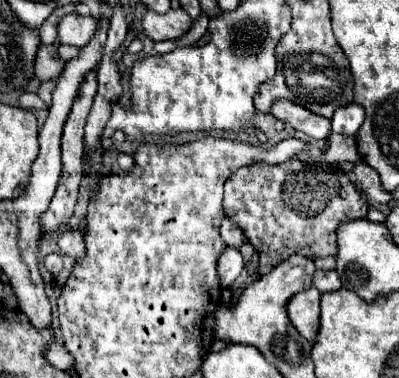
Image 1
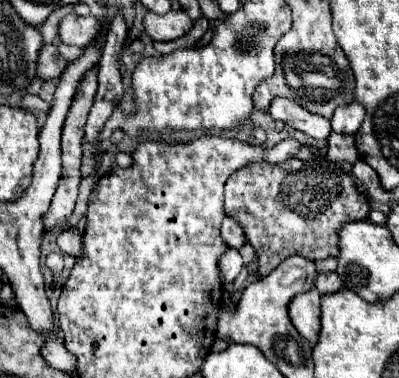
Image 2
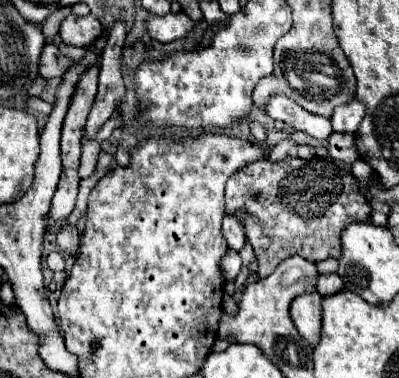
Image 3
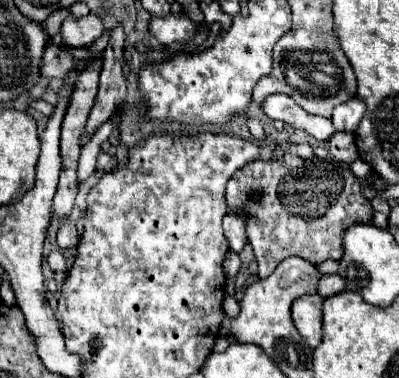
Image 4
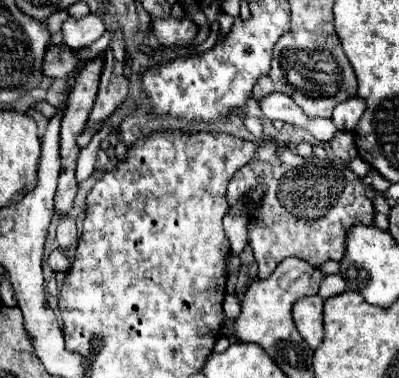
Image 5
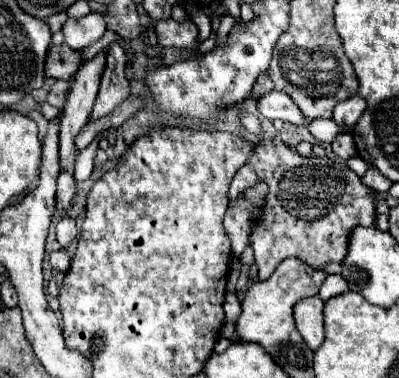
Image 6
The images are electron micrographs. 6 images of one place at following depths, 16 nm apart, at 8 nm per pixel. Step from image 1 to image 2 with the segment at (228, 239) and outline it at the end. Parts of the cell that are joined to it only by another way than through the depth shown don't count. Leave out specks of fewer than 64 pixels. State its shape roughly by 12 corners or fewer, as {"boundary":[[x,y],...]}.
{"boundary":[[226,216],[222,238],[234,250],[246,244],[242,226]]}

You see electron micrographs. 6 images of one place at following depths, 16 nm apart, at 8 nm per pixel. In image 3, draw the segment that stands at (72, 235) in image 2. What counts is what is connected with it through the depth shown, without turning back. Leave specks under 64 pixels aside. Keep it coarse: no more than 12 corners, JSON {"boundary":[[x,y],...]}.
{"boundary":[[64,222],[58,230],[58,246],[76,256],[80,236],[74,224]]}

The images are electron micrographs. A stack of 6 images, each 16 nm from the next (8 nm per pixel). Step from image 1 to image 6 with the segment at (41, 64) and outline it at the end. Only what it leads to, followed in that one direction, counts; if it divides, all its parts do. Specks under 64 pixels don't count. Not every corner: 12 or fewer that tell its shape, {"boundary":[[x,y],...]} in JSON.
{"boundary":[[66,44],[48,50],[46,74],[70,80],[82,64],[82,52]]}

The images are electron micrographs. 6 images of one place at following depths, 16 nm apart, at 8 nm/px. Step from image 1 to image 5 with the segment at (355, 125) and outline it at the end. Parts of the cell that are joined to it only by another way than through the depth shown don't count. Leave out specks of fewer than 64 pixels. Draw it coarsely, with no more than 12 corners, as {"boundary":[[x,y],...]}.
{"boundary":[[360,96],[340,102],[332,120],[338,128],[354,130],[366,110]]}

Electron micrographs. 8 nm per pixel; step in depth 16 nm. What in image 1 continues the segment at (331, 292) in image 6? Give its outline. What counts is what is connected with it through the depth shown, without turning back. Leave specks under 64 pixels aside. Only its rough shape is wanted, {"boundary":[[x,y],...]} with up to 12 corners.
{"boundary":[[316,270],[314,286],[320,294],[342,288],[334,270]]}

